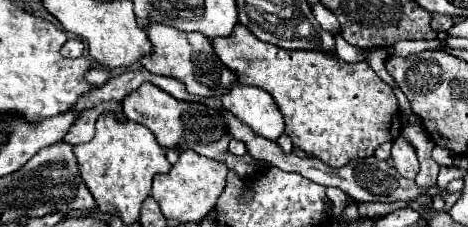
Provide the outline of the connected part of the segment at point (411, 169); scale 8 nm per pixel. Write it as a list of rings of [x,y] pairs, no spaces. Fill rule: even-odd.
[[[399,137],[399,139],[393,143],[391,159],[393,159],[395,169],[397,169],[403,177],[415,179],[415,175],[419,173],[419,161],[417,161],[415,149],[413,149],[403,137]]]

